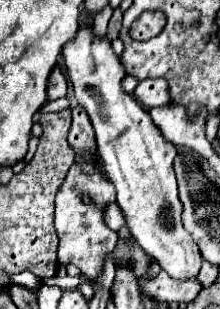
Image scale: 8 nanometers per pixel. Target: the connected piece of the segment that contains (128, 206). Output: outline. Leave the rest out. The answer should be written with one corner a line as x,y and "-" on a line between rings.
89,21
81,23
77,37
63,47
63,57
75,97
93,123
99,157
105,161
107,177
117,189
117,205
127,219
131,235
173,279
197,277
203,255
181,223
181,201
177,197
177,181
173,173
173,159
177,155
175,145
163,141
149,113
121,89
125,69
113,53
111,41
107,37
95,37

